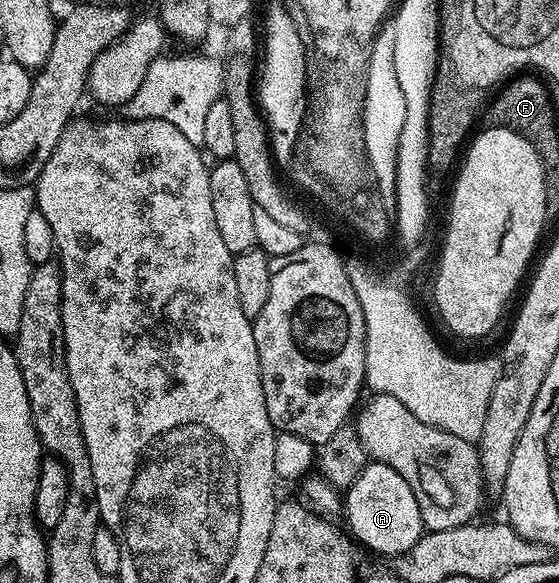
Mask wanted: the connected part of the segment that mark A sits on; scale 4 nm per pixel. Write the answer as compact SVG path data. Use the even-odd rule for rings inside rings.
M377 461L368 463L347 489L344 498L344 513L348 516L347 528L351 536L361 546L364 544L376 553L402 554L425 532L422 515L418 511L418 499L414 499L410 483L406 483L394 467L386 467Z

